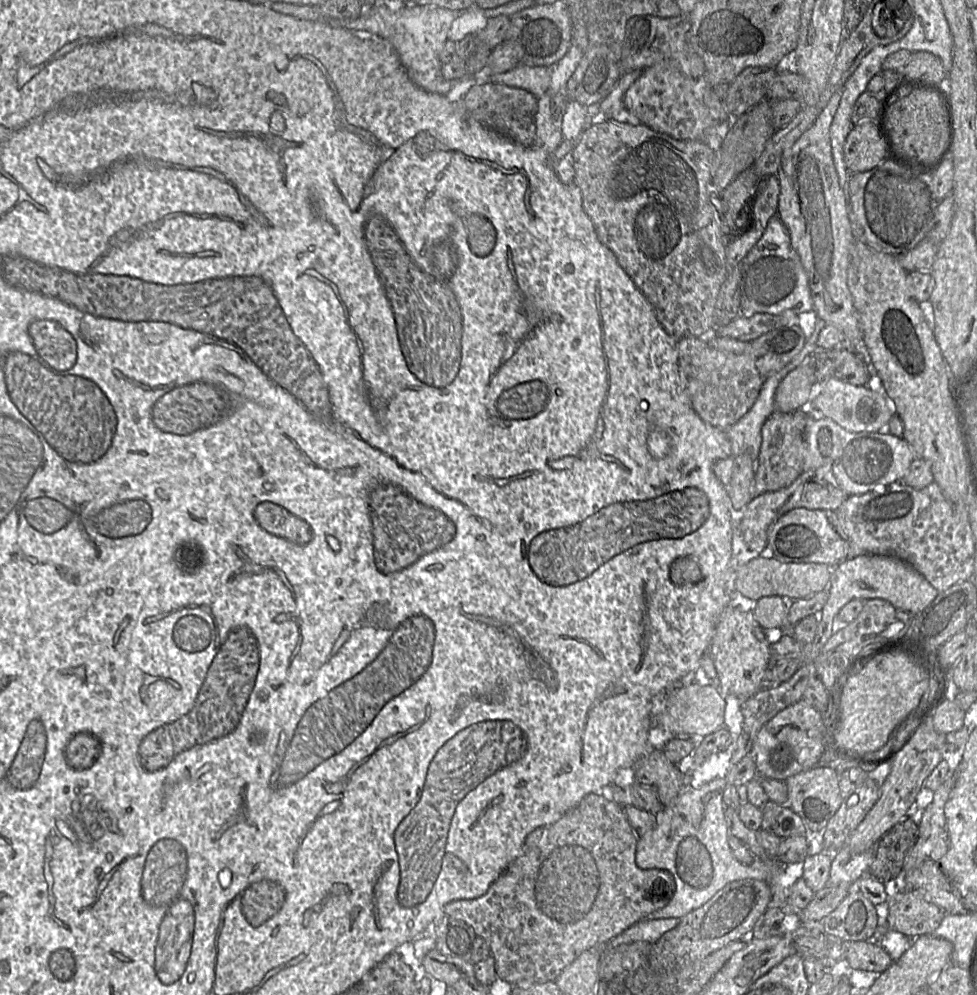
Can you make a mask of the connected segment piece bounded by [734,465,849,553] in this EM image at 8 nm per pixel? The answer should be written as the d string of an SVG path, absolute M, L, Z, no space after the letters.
M822 465L817 469L803 472L790 486L777 491L756 495L741 513L735 513L734 530L739 528L747 548L762 553L767 548L767 531L769 527L785 513L797 509L836 510L849 497L839 486L831 465Z

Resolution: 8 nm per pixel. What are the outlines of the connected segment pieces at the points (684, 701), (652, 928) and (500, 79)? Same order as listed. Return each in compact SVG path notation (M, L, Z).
M692 683L674 689L668 694L668 700L665 710L659 715L653 717L653 726L661 726L674 734L696 734L705 737L724 724L725 700L719 689L713 686L701 686Z
M678 918L642 919L605 944L608 949L637 941L655 943L665 932L676 927L679 922Z
M519 64L504 73L486 75L487 81L524 89L537 99L547 92L551 81L550 67L524 64Z

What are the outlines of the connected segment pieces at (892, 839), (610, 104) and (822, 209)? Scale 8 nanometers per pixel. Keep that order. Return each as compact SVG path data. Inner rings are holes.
M905 815L873 845L873 862L867 870L872 879L885 883L900 874L906 854L917 842L918 830L919 825Z
M641 70L622 74L615 88L599 103L601 113L604 117L622 123L640 124L640 121L625 108L623 103L626 91L638 79L640 74Z
M842 90L835 92L826 107L820 112L814 123L792 144L783 151L781 164L777 173L780 194L778 216L787 227L791 244L800 257L808 277L808 284L813 300L813 310L817 317L827 325L838 328L849 342L849 349L861 357L867 357L863 331L858 320L858 313L847 286L847 269L852 253L854 237L848 219L846 197L839 184L839 178L832 158L830 126L838 109Z

